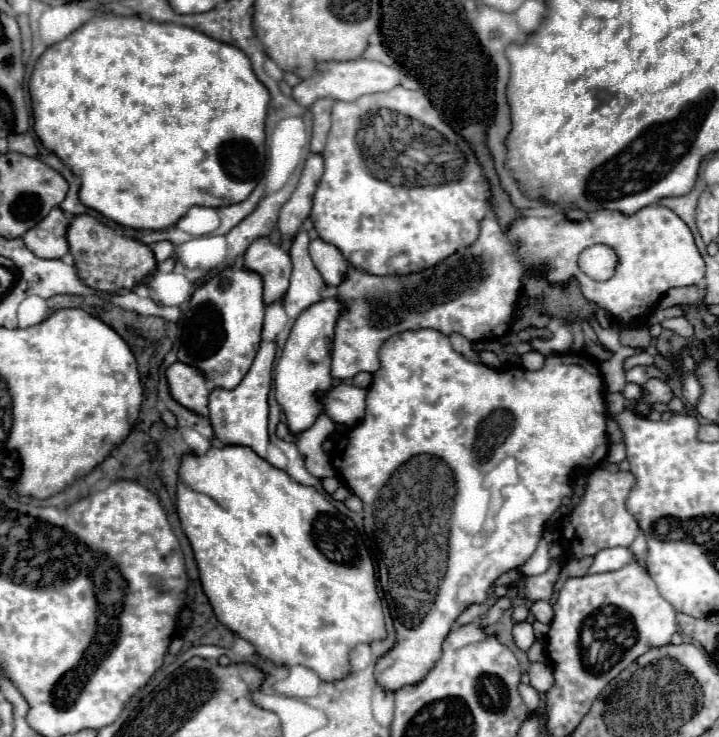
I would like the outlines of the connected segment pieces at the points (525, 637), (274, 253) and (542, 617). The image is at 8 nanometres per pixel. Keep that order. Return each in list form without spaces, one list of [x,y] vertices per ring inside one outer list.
[[[517,622],[515,628],[513,628],[513,638],[515,638],[515,644],[521,648],[521,650],[529,650],[535,642],[535,636],[533,636],[533,628],[529,622]]]
[[[269,236],[257,238],[245,252],[245,268],[263,276],[265,304],[283,298],[285,290],[289,288],[293,264],[289,254],[277,242],[273,242]]]
[[[543,600],[535,602],[535,604],[531,606],[531,612],[535,614],[535,618],[537,618],[539,622],[545,622],[545,624],[549,624],[551,618],[553,618],[553,608],[551,608],[551,604],[549,604],[549,602],[543,602]]]

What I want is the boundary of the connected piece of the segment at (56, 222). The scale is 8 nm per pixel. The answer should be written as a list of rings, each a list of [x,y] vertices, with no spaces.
[[[53,208],[47,218],[25,232],[23,242],[39,258],[63,258],[69,254],[67,228],[69,220],[65,218],[65,212],[61,208]]]

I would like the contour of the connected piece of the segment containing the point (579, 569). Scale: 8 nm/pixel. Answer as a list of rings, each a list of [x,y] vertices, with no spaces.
[[[585,556],[585,558],[571,558],[571,560],[565,562],[563,568],[561,568],[559,584],[565,582],[567,578],[571,578],[571,576],[585,576],[591,564],[593,564],[593,558],[591,558],[591,556]]]

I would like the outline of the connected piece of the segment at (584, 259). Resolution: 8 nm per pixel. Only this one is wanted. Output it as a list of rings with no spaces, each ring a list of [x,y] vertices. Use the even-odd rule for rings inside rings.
[[[589,246],[579,256],[579,268],[593,280],[609,280],[617,270],[617,252],[609,246]]]

